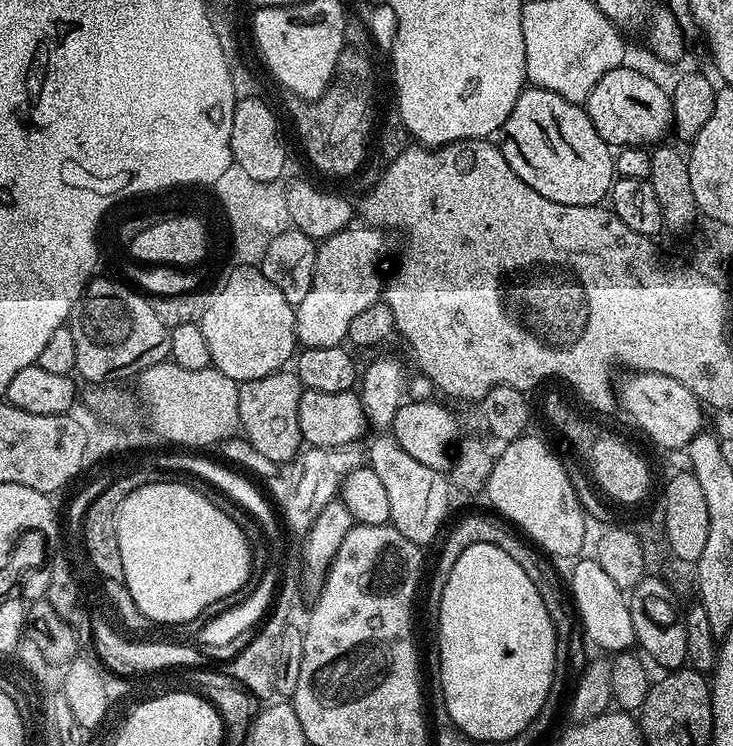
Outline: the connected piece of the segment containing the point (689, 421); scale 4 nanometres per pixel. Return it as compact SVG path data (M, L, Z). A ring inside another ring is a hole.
M637 372L629 375L624 389L619 389L618 400L632 420L657 444L661 450L687 449L688 443L702 430L700 424L700 399L682 382L674 382L674 378L666 378L666 374L653 372Z

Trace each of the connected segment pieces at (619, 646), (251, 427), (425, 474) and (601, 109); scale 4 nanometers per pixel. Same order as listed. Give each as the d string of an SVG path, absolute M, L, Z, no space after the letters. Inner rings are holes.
M580 558L575 561L572 568L572 596L578 620L584 623L588 636L601 648L604 654L615 654L629 651L636 644L634 622L630 622L630 610L625 593L614 581L606 575L606 570L598 566L594 558ZM576 599L576 604L575 600ZM580 611L580 616L579 612Z
M292 370L266 374L266 378L245 380L238 390L238 418L242 436L254 446L254 449L279 466L295 460L302 451L298 426L298 402L301 391L300 379Z
M391 434L377 436L380 437L369 446L368 452L366 448L366 464L374 470L374 474L378 474L386 495L390 497L390 523L403 536L410 538L410 542L427 546L435 536L441 535L445 527L450 481L445 473L430 470L430 466L422 466L422 462L406 454Z
M623 67L610 70L602 74L598 86L590 94L586 105L588 117L594 122L594 130L608 143L609 146L622 148L639 148L641 146L652 146L664 135L669 135L672 128L672 102L667 91L660 89L660 84L653 77L646 73L638 73L637 70L630 70Z

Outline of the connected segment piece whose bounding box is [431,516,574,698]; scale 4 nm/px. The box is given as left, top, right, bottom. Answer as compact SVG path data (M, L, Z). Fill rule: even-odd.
M464 516L452 529L449 527L444 536L446 546L442 550L442 558L438 558L438 570L434 570L434 582L431 587L436 590L443 588L446 578L450 578L450 570L454 570L454 562L458 562L462 550L466 550L470 546L474 546L475 544L493 544L494 546L498 546L498 550L506 550L506 554L510 554L510 558L514 558L514 562L518 562L518 566L522 566L522 570L526 570L526 578L530 578L530 582L534 582L538 594L542 594L542 602L546 602L546 610L550 614L550 622L554 622L554 626L556 627L557 676L552 680L552 685L550 686L550 697L556 698L564 688L563 676L568 672L568 639L572 636L572 620L574 624L574 616L570 611L570 604L566 596L566 601L564 601L564 596L560 593L559 582L544 569L543 562L535 556L537 553L519 535L516 535L517 537L511 536L507 532L509 529L503 523L500 524L495 524L494 521L487 520L484 516Z

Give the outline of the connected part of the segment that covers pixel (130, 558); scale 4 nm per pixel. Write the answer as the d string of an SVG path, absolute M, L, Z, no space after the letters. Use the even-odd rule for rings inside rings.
M168 478L160 479L157 484L147 484L134 490L134 494L130 494L130 498L126 498L126 502L122 502L122 510L118 510L118 550L122 550L124 584L129 588L130 595L137 603L138 610L157 625L187 625L195 616L202 614L202 610L206 610L206 606L210 606L210 602L218 602L218 598L226 598L226 594L234 594L234 590L243 588L252 569L252 549L249 548L238 522L231 520L219 503L215 504L214 501L207 500L198 489L191 488L188 484L175 484Z

